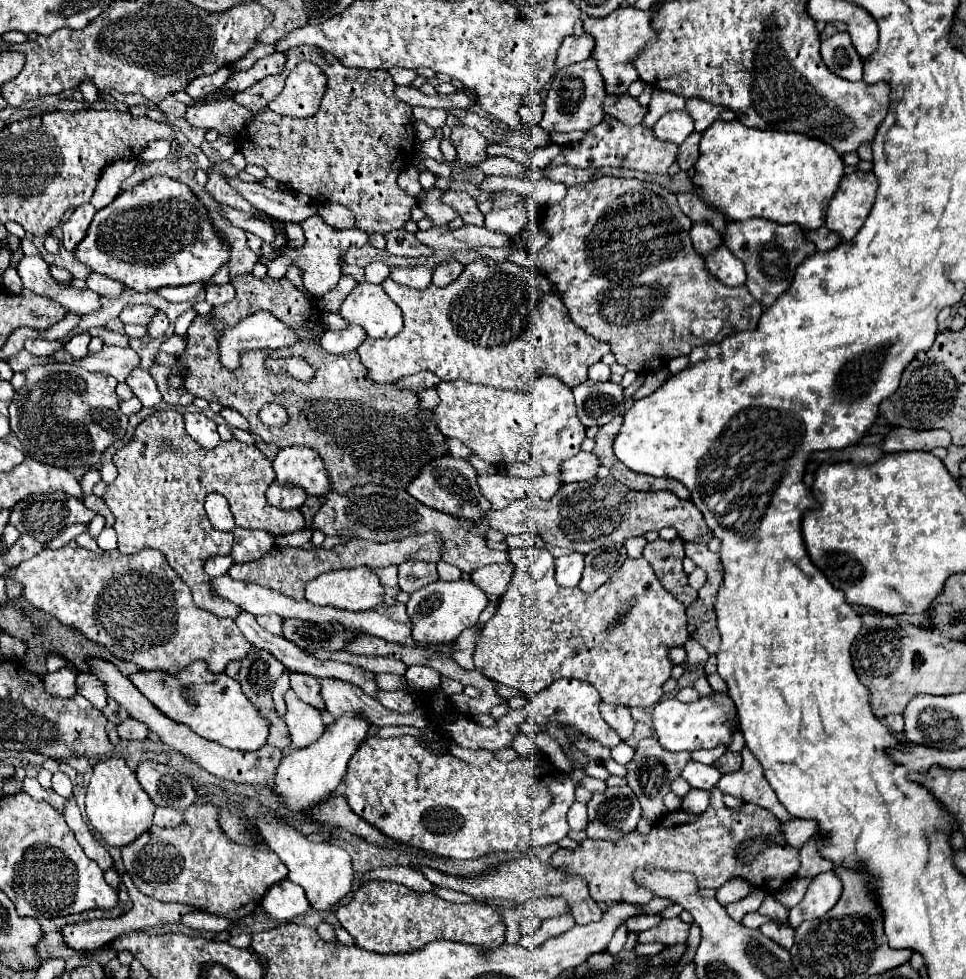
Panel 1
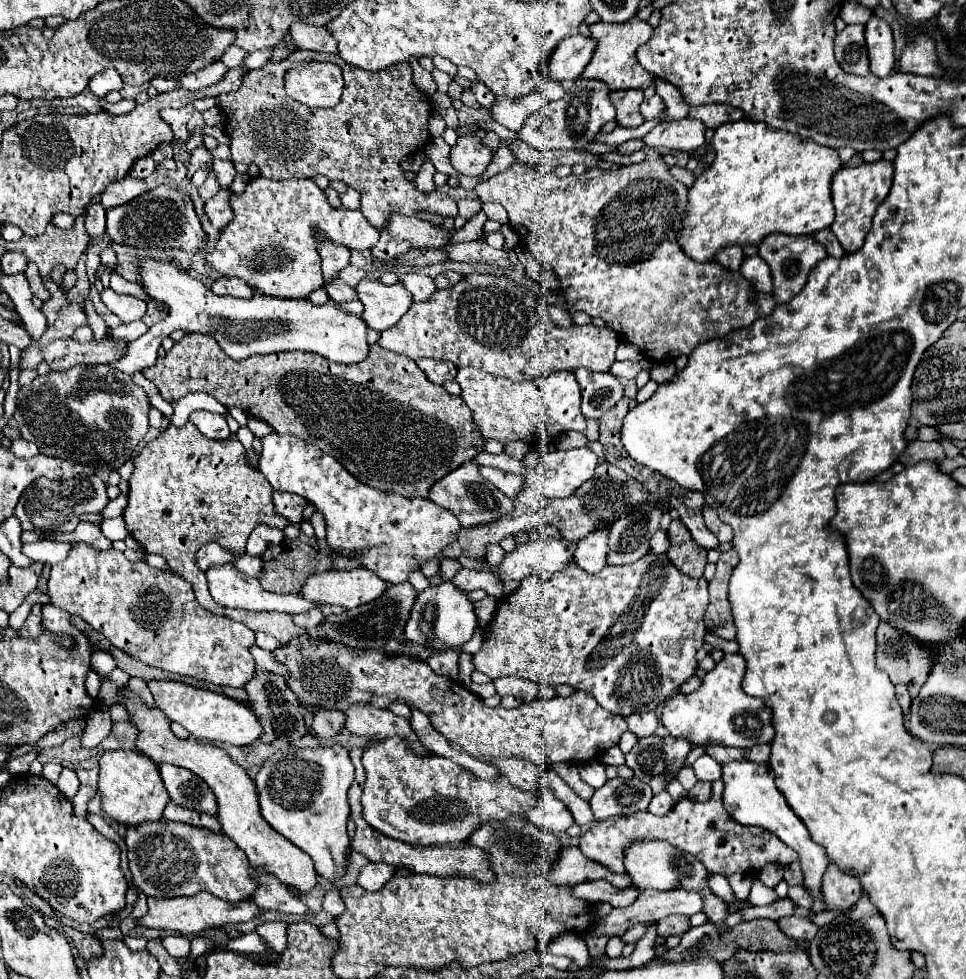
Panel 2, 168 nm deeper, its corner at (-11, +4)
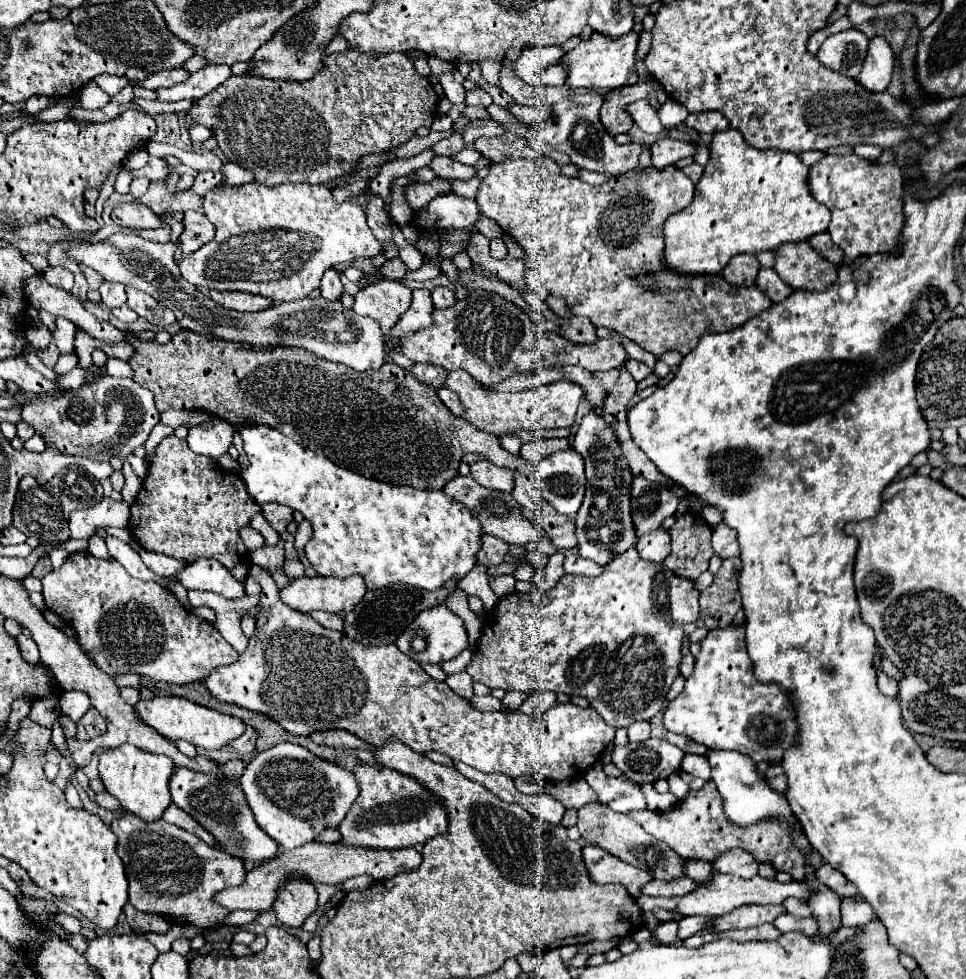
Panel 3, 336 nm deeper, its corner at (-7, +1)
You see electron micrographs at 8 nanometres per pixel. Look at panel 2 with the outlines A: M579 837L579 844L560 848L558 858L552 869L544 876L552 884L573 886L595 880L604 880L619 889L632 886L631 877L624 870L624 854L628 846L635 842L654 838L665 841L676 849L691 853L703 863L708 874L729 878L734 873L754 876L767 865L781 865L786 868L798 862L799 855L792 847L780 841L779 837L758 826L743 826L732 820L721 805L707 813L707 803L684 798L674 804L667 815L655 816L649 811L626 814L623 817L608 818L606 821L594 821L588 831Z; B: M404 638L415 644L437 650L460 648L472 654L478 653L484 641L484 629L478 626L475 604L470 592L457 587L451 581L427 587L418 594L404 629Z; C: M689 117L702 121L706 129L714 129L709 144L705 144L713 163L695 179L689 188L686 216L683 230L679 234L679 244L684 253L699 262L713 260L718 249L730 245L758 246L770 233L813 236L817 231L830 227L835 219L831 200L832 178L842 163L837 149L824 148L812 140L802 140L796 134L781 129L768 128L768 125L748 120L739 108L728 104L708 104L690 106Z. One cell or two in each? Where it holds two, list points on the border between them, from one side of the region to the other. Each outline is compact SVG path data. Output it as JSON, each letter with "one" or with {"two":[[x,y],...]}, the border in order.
{"A":{"two":[[578,847],[589,859],[606,866],[618,874],[625,873]]},"B":{"two":[[478,626],[474,630],[473,636],[464,645],[459,647]]},"C":{"two":[[745,118],[720,124],[714,130]]}}

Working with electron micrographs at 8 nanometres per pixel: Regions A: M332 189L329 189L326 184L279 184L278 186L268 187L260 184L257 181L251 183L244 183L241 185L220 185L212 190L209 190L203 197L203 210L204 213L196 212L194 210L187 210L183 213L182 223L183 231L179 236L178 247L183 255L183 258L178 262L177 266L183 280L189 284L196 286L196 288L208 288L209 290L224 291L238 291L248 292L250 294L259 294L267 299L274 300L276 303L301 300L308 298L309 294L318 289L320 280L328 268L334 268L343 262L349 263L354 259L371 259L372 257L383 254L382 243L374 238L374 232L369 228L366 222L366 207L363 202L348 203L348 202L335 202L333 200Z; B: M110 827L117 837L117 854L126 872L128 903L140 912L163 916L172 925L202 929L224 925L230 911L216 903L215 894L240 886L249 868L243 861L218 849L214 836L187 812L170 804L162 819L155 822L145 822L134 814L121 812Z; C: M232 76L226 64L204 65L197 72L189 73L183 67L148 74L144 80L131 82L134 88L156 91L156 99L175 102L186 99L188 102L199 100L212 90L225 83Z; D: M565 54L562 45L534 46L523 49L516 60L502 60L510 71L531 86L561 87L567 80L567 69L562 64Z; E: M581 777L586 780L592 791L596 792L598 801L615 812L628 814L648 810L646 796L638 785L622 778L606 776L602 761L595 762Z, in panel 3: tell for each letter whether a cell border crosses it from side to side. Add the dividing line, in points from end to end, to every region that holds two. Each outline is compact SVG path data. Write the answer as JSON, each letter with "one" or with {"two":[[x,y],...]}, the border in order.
{"A":{"two":[[204,212],[204,215],[214,227],[214,235],[207,243],[183,256]]},"B":{"two":[[161,819],[182,827],[215,847]]},"C":{"two":[[190,73],[182,82],[159,88],[156,91]]},"D":"one","E":"one"}

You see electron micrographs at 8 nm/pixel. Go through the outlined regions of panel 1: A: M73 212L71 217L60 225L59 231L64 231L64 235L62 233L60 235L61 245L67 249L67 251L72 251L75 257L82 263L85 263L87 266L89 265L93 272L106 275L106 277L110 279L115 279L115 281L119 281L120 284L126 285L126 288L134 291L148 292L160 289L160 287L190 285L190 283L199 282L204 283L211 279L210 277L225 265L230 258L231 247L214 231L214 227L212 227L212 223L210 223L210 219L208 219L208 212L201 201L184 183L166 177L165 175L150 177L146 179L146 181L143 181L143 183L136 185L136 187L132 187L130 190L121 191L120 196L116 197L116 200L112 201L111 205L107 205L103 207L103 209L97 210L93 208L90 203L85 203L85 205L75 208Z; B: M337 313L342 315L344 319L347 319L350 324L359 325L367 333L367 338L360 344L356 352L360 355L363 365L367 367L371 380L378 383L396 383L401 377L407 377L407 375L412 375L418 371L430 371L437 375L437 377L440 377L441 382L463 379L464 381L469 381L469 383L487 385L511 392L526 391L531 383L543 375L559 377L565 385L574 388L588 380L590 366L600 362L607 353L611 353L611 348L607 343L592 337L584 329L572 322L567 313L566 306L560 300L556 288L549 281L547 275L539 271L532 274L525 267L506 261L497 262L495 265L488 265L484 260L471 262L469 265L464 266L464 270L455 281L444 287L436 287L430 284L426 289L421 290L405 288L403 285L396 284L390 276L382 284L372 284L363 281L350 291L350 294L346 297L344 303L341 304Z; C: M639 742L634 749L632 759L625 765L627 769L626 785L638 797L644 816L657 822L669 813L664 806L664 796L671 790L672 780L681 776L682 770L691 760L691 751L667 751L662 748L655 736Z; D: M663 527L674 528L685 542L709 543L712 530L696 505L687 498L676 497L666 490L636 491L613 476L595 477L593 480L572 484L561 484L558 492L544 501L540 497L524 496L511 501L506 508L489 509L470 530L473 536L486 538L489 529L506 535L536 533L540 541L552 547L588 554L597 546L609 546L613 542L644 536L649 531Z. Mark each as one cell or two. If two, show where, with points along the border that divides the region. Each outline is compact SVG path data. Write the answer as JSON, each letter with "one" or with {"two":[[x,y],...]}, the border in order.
{"A":{"two":[[97,210],[88,225],[85,235],[78,242],[73,252]]},"B":{"two":[[382,284],[383,290],[401,310],[402,325],[391,337],[367,337]]},"C":"one","D":"one"}

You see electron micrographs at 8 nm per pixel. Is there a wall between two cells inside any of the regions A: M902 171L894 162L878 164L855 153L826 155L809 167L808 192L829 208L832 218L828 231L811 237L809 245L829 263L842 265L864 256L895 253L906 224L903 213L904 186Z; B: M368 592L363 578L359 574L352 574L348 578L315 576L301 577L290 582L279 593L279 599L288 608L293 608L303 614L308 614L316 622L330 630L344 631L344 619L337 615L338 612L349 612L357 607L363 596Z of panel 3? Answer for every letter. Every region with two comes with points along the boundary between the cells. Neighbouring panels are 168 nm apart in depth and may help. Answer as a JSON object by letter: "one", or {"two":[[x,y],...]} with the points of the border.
{"A":{"two":[[828,230],[830,238],[842,251],[845,261]]},"B":{"two":[[310,614],[314,610],[325,610],[336,614]]}}

